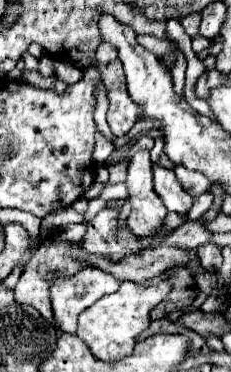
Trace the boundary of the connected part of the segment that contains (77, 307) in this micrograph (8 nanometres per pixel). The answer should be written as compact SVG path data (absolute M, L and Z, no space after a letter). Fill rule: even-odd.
M85 269L73 277L57 277L51 287L55 323L63 333L77 331L77 317L103 295L115 293L121 281L101 269Z

